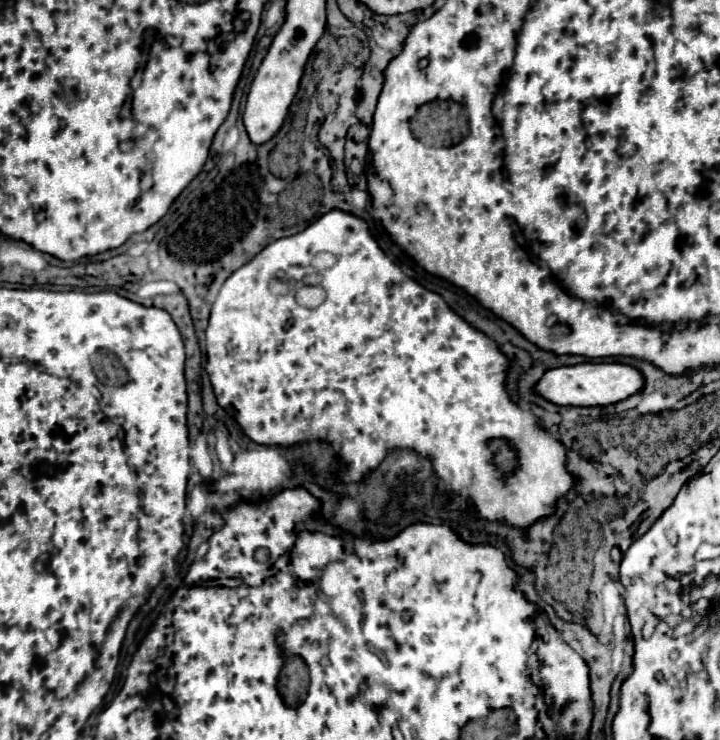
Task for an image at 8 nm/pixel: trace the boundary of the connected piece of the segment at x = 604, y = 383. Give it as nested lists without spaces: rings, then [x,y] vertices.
[[[579,363],[567,367],[547,369],[543,377],[533,387],[533,393],[555,405],[573,405],[573,407],[593,407],[593,405],[611,405],[627,399],[643,387],[643,375],[631,365],[623,363]]]

